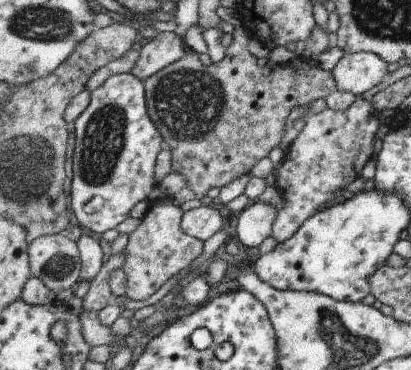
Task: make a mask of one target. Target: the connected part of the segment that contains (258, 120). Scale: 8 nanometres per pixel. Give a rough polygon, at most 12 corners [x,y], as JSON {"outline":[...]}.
{"outline":[[244,24],[145,81],[199,199],[282,146],[338,88],[302,57],[260,66]]}

